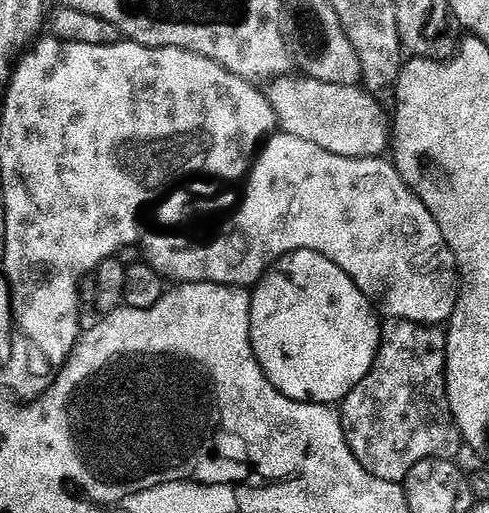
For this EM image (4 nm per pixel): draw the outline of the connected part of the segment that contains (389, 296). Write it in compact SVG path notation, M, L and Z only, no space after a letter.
M280 131L269 136L259 150L244 187L240 204L229 217L226 227L212 237L209 245L193 243L186 246L179 239L152 231L145 237L143 234L138 241L143 264L168 283L252 287L280 258L305 249L342 267L342 271L354 279L358 291L362 291L362 295L366 295L366 299L385 318L397 317L419 325L437 327L452 320L460 294L456 256L450 251L434 215L430 215L422 199L408 190L391 160L334 155L330 151L322 151L322 147L314 147L314 143L306 143L306 139L298 139L298 135Z

